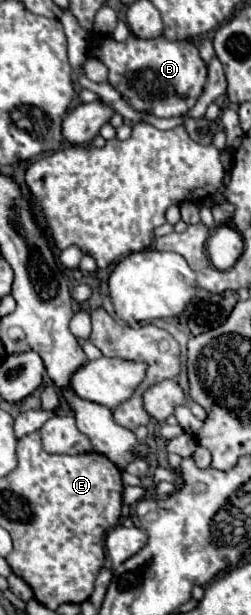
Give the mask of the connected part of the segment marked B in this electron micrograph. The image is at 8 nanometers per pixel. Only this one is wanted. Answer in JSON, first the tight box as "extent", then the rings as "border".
{"extent":[89,36,207,118],"border":[[[97,36],[93,38],[89,58],[97,58],[109,68],[107,82],[137,112],[149,112],[157,118],[185,114],[195,106],[207,82],[207,66],[199,56],[197,46],[189,40],[167,40],[165,36],[145,40],[129,36],[125,42],[117,42],[113,36]]]}

